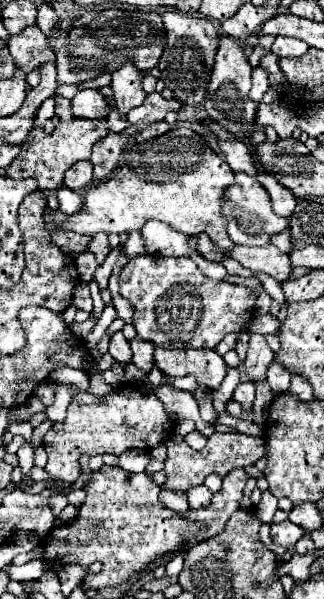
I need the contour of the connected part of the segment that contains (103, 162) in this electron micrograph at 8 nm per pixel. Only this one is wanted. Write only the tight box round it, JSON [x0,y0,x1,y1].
[91,129,131,181]

